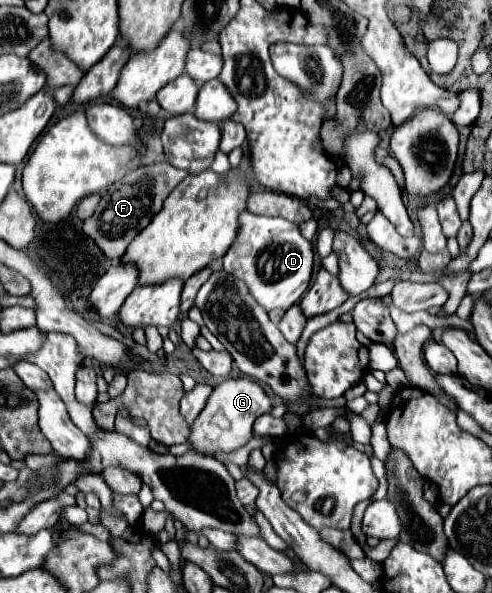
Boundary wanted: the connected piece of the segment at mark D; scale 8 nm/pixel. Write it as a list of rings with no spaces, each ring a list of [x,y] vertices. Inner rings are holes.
[[[242,211],[238,237],[224,255],[224,269],[246,281],[250,295],[266,309],[290,309],[310,287],[314,273],[314,245],[302,237],[298,225],[282,217],[264,217]]]

